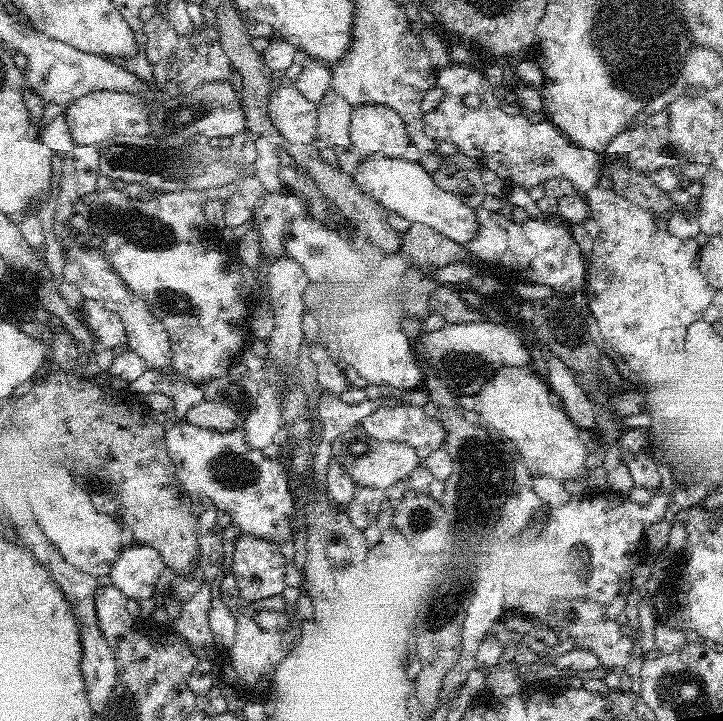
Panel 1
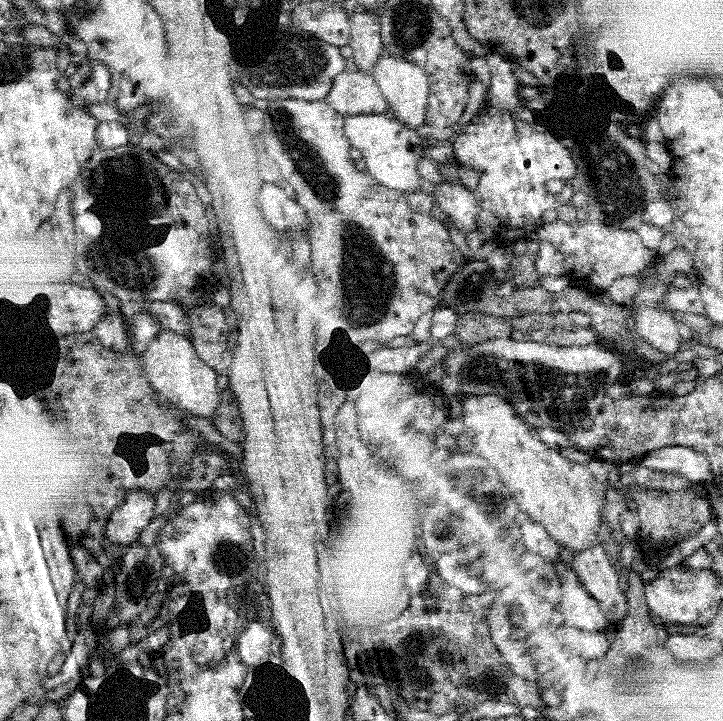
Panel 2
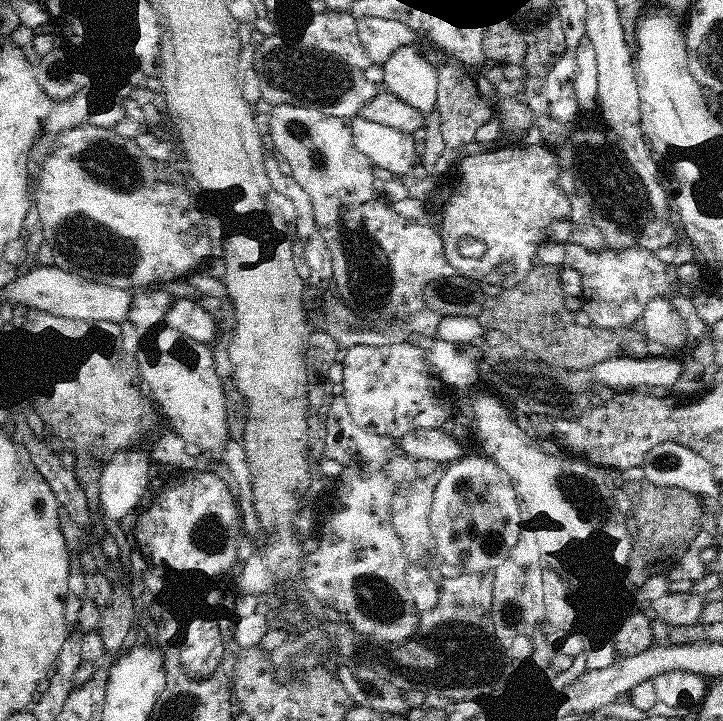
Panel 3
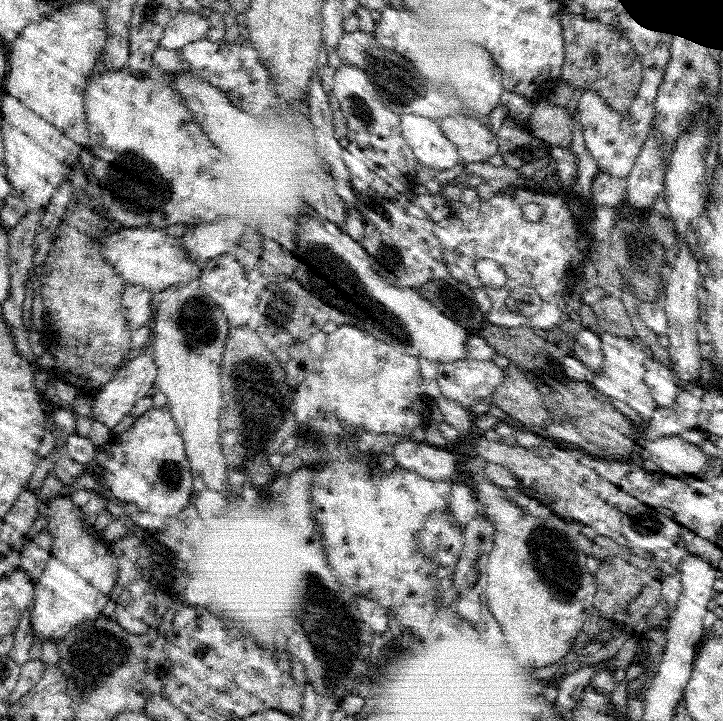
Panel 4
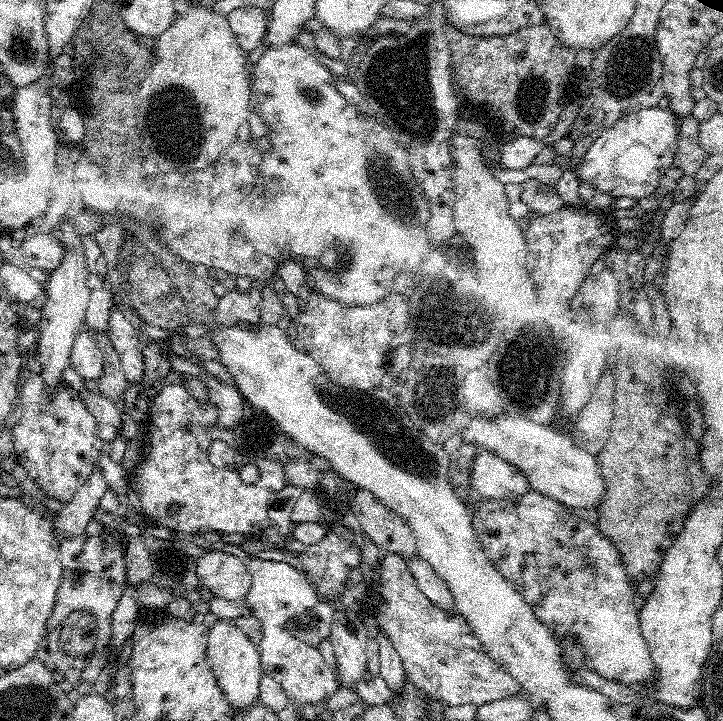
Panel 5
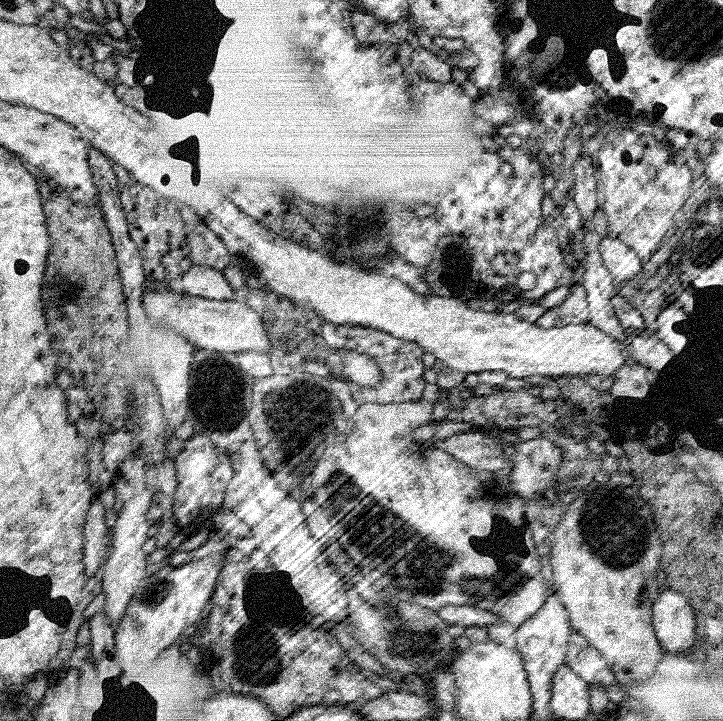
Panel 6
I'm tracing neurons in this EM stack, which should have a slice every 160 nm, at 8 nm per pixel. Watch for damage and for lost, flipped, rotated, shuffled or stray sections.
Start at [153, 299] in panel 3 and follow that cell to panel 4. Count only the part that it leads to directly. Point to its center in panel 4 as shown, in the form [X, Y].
[211, 241]

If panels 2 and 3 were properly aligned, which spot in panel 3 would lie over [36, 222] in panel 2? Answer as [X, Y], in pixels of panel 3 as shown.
[16, 207]

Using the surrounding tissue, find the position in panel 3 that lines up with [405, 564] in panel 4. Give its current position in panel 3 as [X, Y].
[460, 549]

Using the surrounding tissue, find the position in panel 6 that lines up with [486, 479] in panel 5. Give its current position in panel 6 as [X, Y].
[207, 279]

